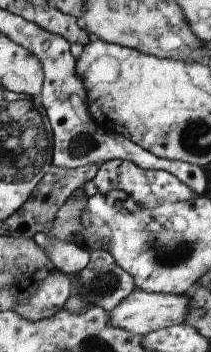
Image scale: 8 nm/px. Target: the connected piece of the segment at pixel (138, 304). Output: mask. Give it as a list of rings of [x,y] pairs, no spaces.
[[[136,287],[117,307],[110,310],[111,323],[127,331],[145,334],[183,324],[190,299],[185,294],[146,292]]]

